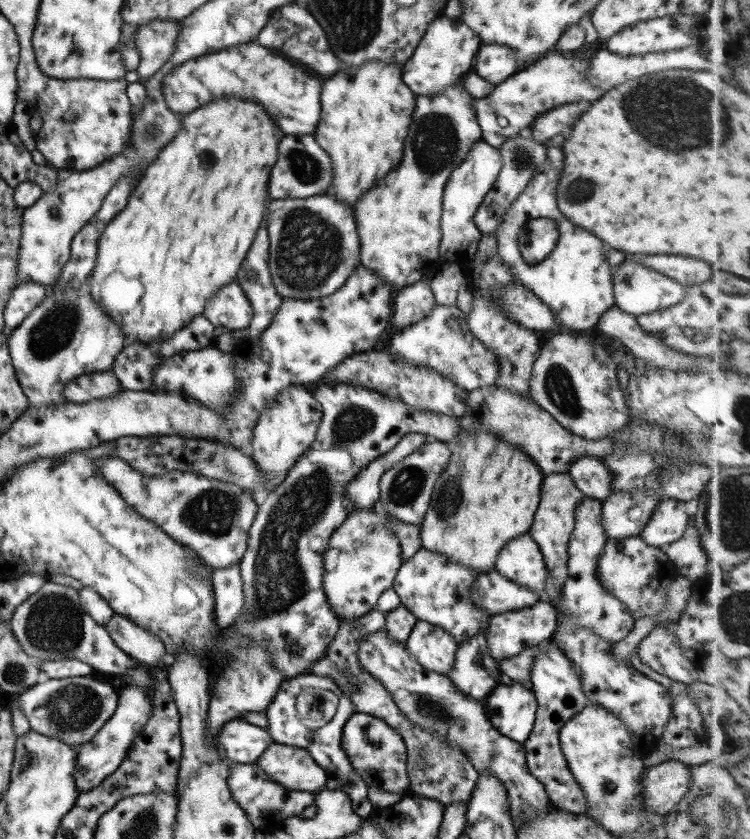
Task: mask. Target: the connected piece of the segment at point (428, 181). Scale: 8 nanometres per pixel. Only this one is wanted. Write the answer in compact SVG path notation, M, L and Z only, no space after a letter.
M462 80L436 96L417 96L408 136L404 141L404 156L400 164L386 178L376 182L378 188L386 190L374 192L372 188L356 201L353 213L356 216L360 240L360 264L384 277L384 281L388 281L392 289L422 280L428 272L434 271L431 264L440 257L439 248L443 238L440 222L446 183L452 171L468 156L472 145L480 141L483 136L472 107L472 100L473 97L463 86Z

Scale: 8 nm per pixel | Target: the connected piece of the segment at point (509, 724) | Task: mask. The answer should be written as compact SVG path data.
M500 682L483 700L492 726L500 734L523 743L535 726L537 700L530 683L505 685Z

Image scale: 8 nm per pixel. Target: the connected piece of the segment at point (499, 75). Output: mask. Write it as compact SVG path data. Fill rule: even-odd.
M482 44L476 53L472 72L496 86L521 69L516 51L508 45Z

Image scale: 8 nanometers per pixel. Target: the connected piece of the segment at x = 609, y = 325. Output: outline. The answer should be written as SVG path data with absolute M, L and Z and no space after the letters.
M612 306L610 309L604 311L604 314L600 317L594 330L596 330L596 328L598 328L602 334L612 336L612 338L616 340L616 344L621 345L628 352L637 357L643 358L650 364L658 366L659 369L684 371L690 370L690 368L695 368L696 366L696 356L674 350L674 348L670 348L664 341L654 337L652 334L647 334L640 328L636 316L622 312L622 310L616 306Z

